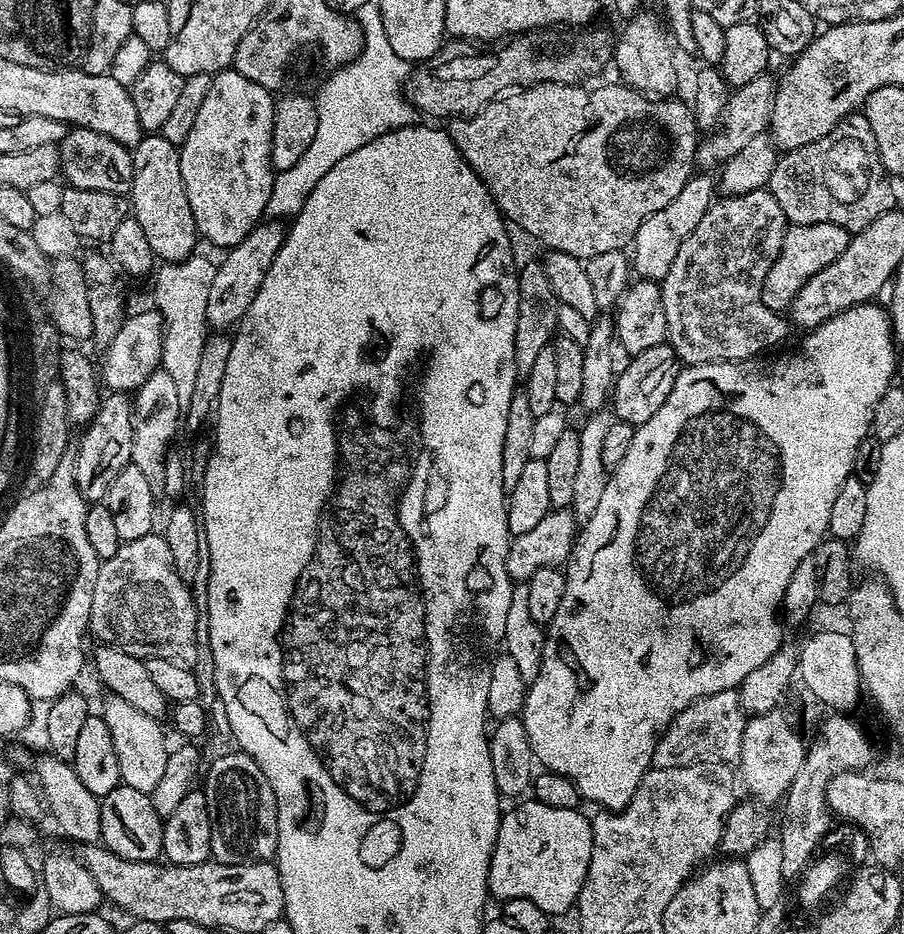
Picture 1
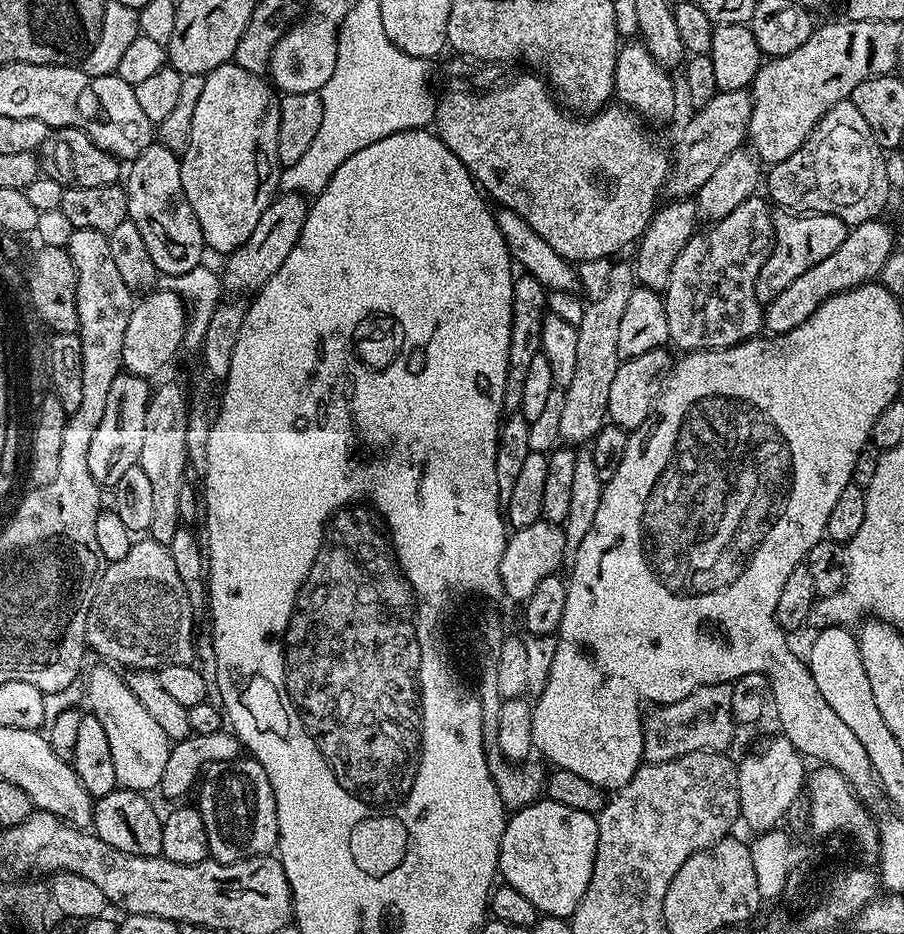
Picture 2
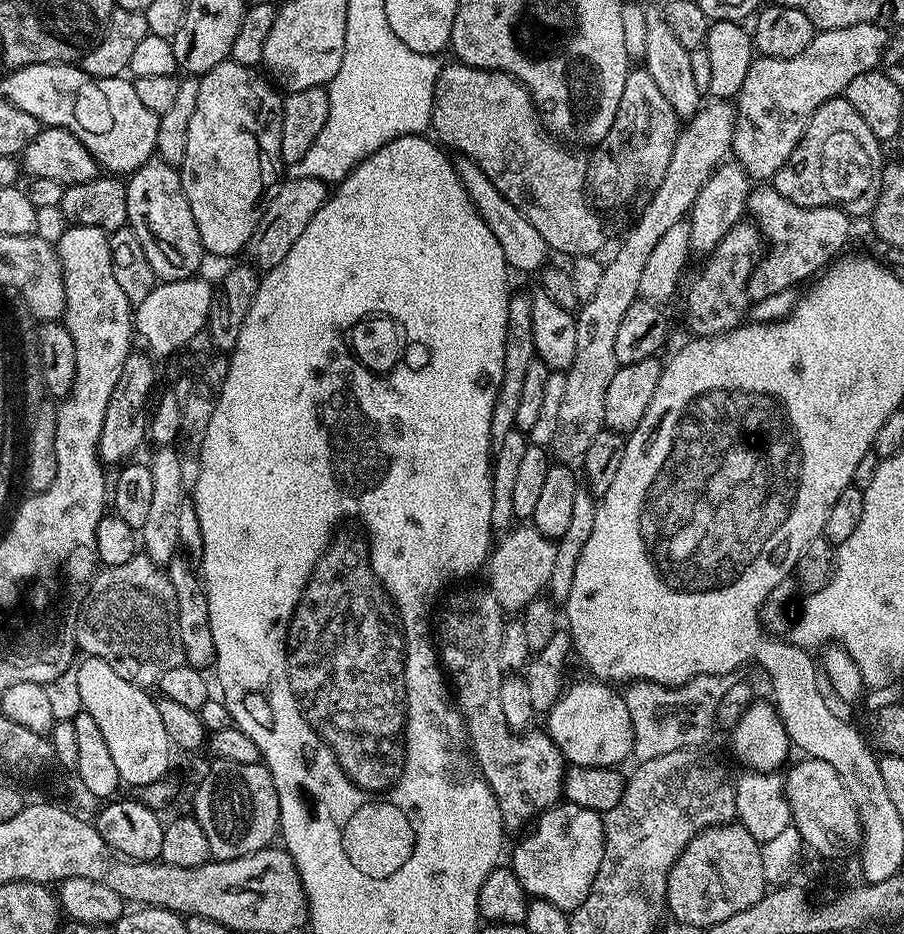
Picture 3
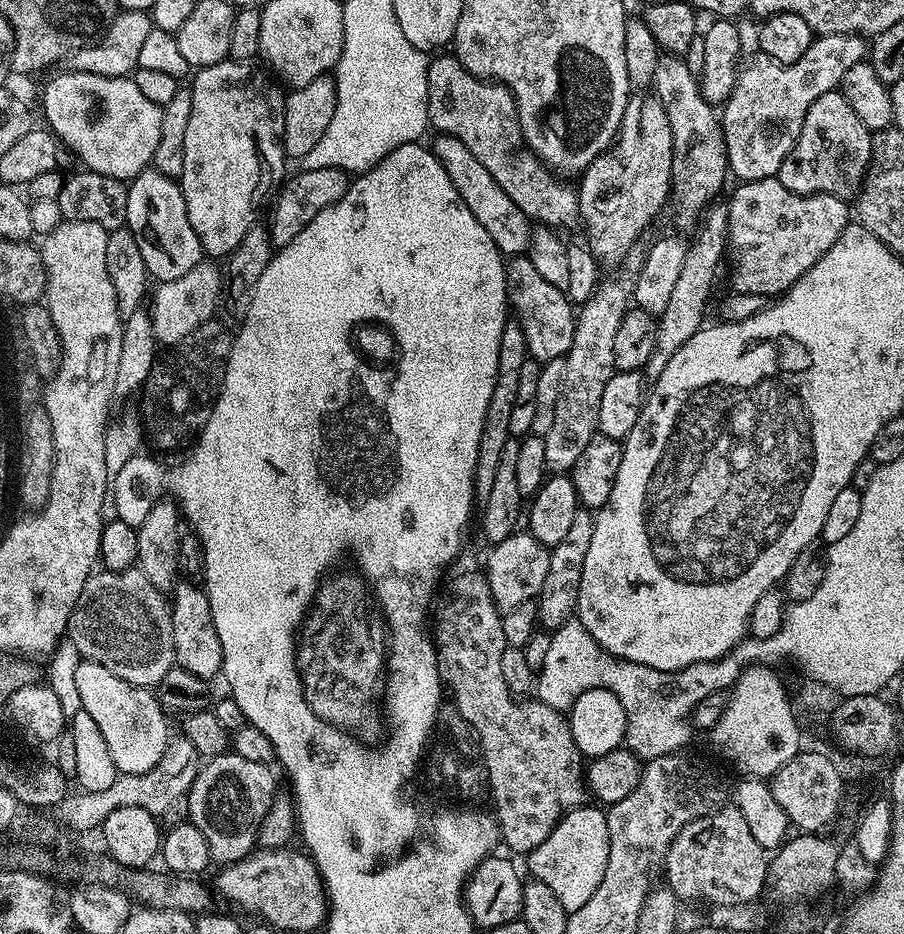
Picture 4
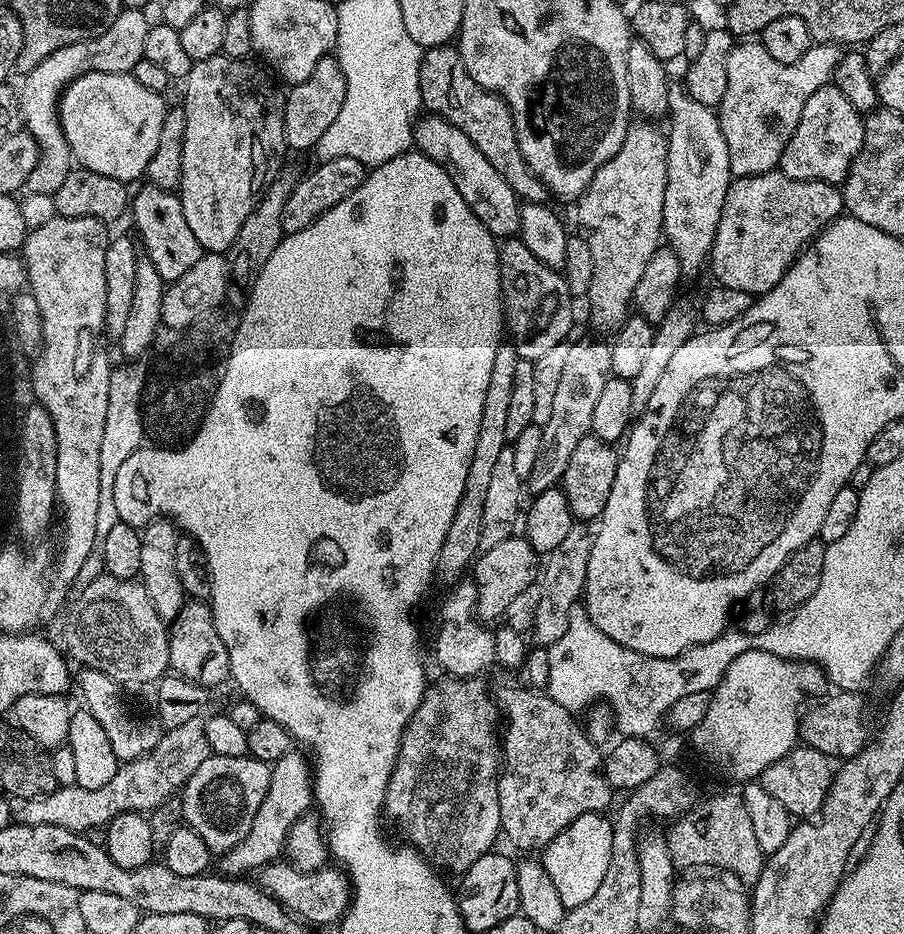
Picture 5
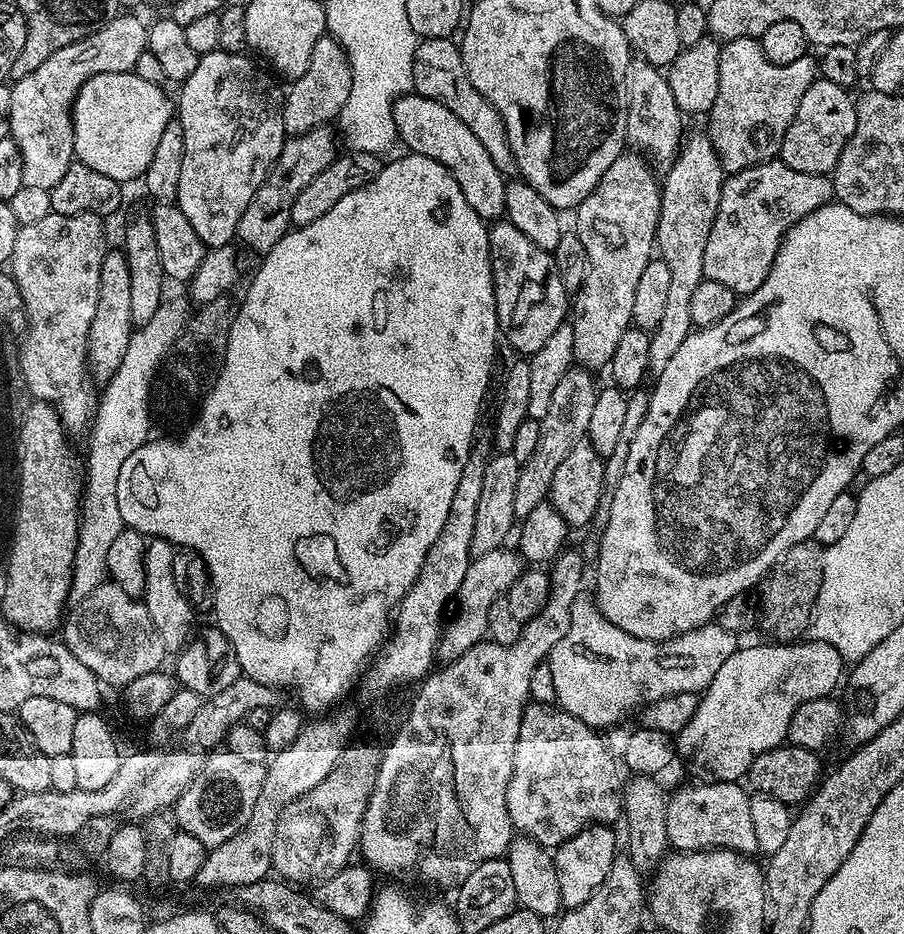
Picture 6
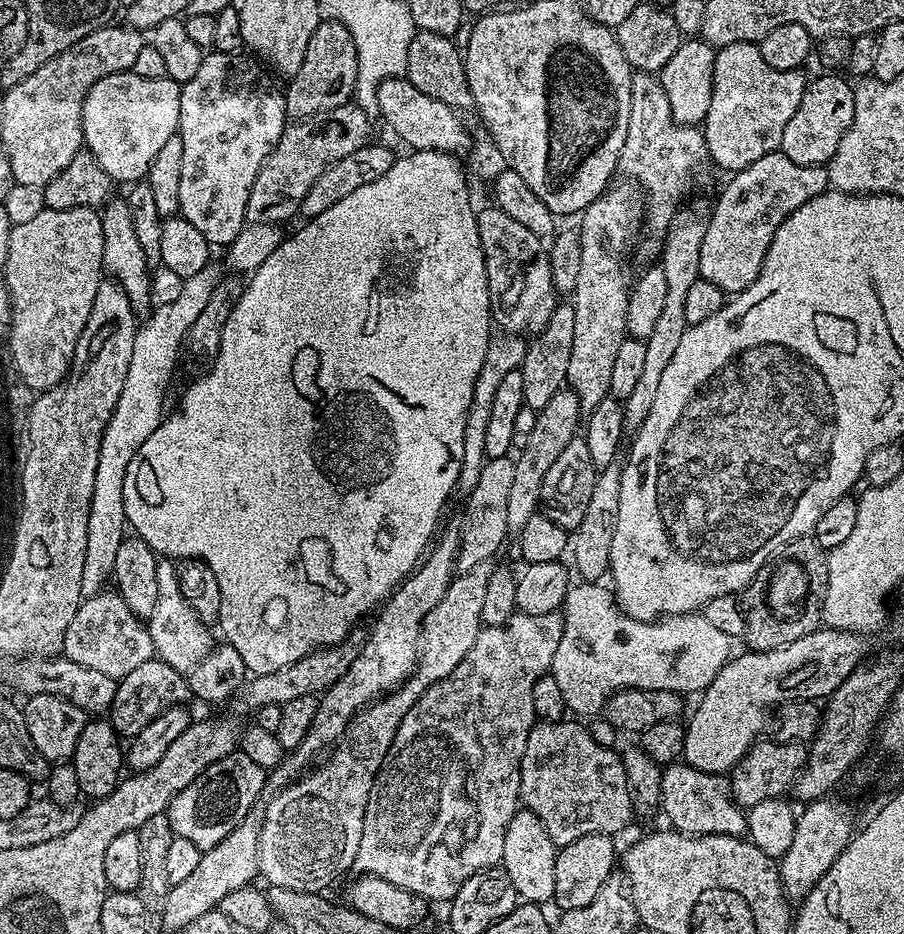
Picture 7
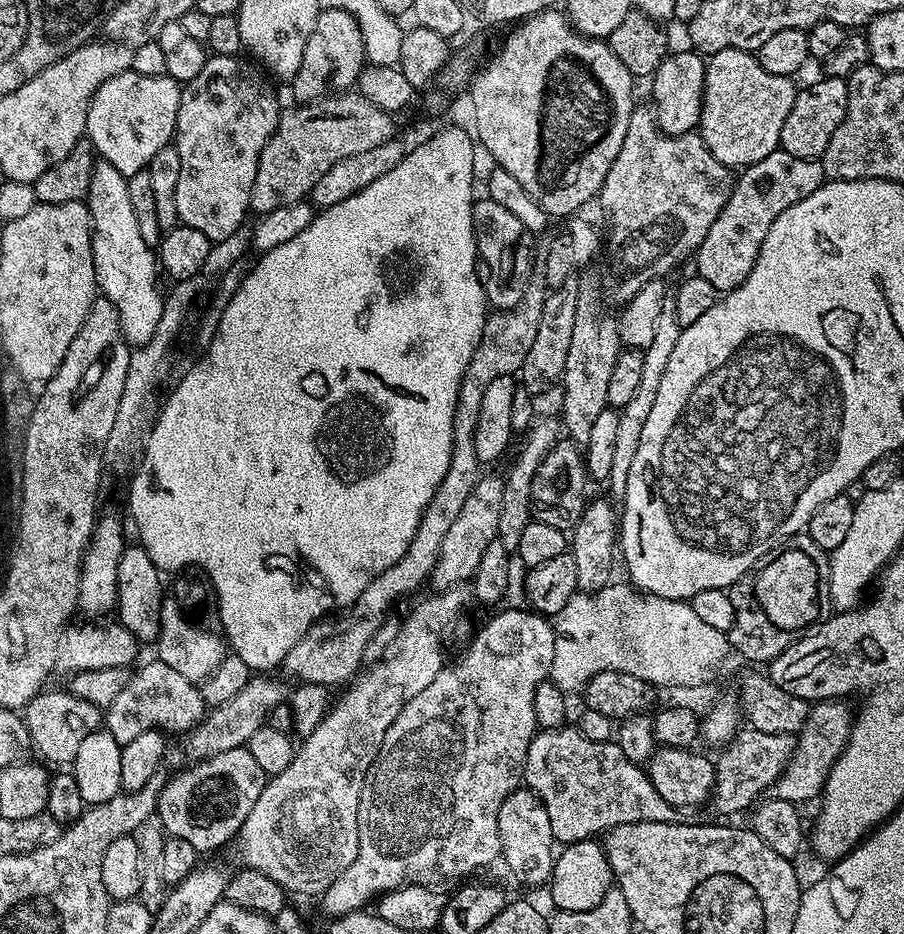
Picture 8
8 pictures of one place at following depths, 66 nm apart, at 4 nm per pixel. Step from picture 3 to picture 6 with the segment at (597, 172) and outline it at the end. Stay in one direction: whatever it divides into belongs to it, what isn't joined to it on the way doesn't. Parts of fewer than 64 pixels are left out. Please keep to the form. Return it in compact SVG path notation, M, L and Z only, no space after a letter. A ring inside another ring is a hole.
M639 151L621 152L619 158L610 165L610 170L602 174L598 186L594 186L594 190L574 212L574 231L582 238L582 246L586 246L588 269L586 282L582 282L582 286L574 293L574 315L570 323L574 330L575 363L589 370L607 369L611 365L612 355L622 339L622 334L626 334L626 330L633 327L634 286L638 286L638 277L642 270L646 270L648 263L654 259L662 184L658 176L656 178L652 173L651 167L653 168L653 165Z

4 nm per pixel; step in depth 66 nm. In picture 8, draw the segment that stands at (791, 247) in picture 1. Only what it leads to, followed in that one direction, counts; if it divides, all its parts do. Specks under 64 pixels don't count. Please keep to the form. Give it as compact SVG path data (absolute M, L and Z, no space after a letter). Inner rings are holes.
M777 150L766 154L762 162L749 164L735 177L732 193L722 214L714 218L714 226L710 226L706 238L702 238L699 248L696 249L695 271L702 278L706 278L706 282L710 282L710 286L714 286L717 293L733 292L742 282L746 282L750 270L754 270L758 250L762 250L762 242L766 239L766 234L770 234L770 226L774 226L774 218L778 218L782 210L794 206L794 202L802 202L802 198L810 198L810 194L814 194L814 190L818 190L824 183L826 183L824 166L819 159L794 158L794 154Z

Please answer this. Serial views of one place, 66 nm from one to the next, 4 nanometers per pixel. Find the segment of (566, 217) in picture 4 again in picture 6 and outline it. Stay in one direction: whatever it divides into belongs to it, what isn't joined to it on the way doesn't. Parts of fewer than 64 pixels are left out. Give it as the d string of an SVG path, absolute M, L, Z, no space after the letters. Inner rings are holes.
M443 36L442 38L421 39L414 54L414 82L412 83L415 95L425 96L434 102L442 102L450 114L462 118L474 134L478 134L478 142L486 146L486 154L494 158L494 166L505 174L516 172L516 159L510 150L510 142L506 134L503 118L494 110L494 106L478 90L474 90L474 82L466 74L466 66L462 62L459 43L455 39Z

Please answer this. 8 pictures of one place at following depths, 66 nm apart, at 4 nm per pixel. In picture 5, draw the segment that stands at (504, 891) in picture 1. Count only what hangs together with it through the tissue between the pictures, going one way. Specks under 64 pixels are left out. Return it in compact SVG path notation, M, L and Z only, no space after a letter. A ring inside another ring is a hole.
M599 812L582 814L582 818L574 818L558 838L554 838L542 850L542 863L546 874L550 874L554 887L558 889L558 898L562 898L562 906L567 910L574 906L582 906L598 890L606 869L610 867L610 846L614 846L612 820Z

